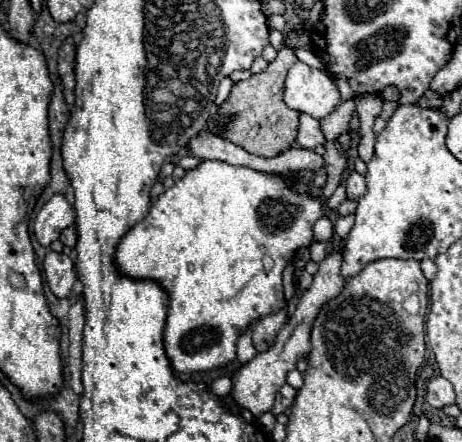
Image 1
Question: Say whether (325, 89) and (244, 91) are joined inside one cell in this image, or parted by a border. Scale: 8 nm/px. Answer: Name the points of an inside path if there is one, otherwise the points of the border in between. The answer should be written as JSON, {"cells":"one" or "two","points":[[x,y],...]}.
{"cells":"two","points":[[299,60],[296,61],[296,64],[290,69],[286,77],[283,98],[290,109],[295,109],[301,113]]}

